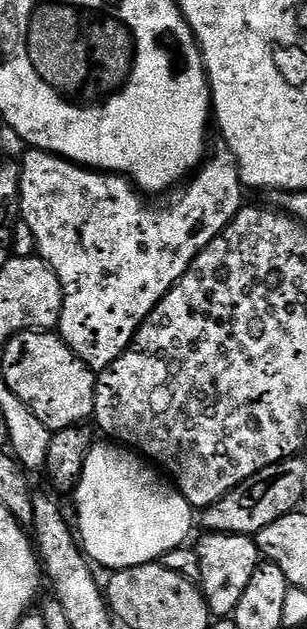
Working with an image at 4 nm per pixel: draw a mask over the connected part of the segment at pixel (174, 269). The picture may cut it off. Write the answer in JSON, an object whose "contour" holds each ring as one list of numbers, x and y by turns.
{"contour":[[222,141,216,143,216,147,214,144,210,148,202,166,182,184,181,190,183,192,172,203,167,203,164,207,154,207,153,204,146,203,146,201,151,201,144,198,137,190,135,184,122,175,104,173,84,167,78,163,71,162,70,159,63,159,60,155,53,155,49,151,40,151,38,149,24,150,23,159,21,158,19,163,19,213,21,222,29,225,29,229,33,229,38,258,45,260,53,269,56,277,61,281,63,308,61,309,61,317,59,318,59,326,57,328,58,334,66,341,73,354,81,361,85,361,85,365,91,368,92,371,98,373,105,370,109,365,113,365,113,361,117,361,121,357,121,353,125,353,127,346,135,340,135,335,139,332,140,325,151,316,155,306,171,292,173,285,179,282,180,277,189,269,189,265,193,265,193,261,201,253,201,249,205,249,205,245,209,245,214,241,231,224,233,217,237,217,239,210,244,207,245,199,243,199,243,194,245,194,245,188,237,161,226,143]]}

